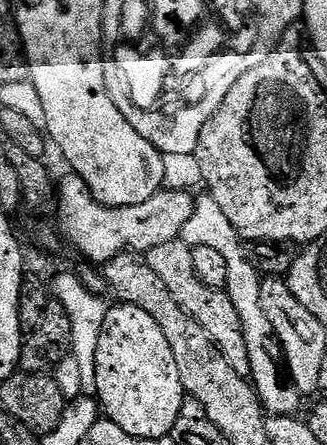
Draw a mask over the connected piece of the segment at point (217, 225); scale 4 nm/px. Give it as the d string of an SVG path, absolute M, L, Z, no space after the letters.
M203 194L203 197L200 195L196 199L193 218L189 218L189 222L185 222L185 230L181 238L192 248L209 246L213 250L218 250L225 257L225 262L229 266L229 282L225 291L229 294L233 306L237 306L237 314L241 318L245 346L249 350L249 366L251 367L249 379L254 384L260 400L263 401L264 409L271 416L296 415L300 411L298 408L301 393L295 389L295 383L291 381L290 376L285 374L280 357L276 353L276 357L271 353L273 350L276 351L277 341L271 331L269 318L265 318L265 310L261 310L259 271L249 262L244 241L237 234L237 230L233 230L233 222L229 222L229 218L225 218L221 206L217 206L217 202L210 194Z

